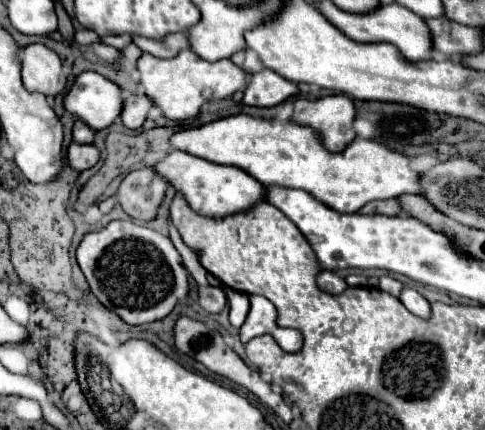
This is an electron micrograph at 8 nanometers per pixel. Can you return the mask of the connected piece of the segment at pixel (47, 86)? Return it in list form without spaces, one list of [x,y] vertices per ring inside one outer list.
[[[28,45],[22,49],[22,79],[28,91],[56,97],[66,87],[60,57],[44,45]]]

